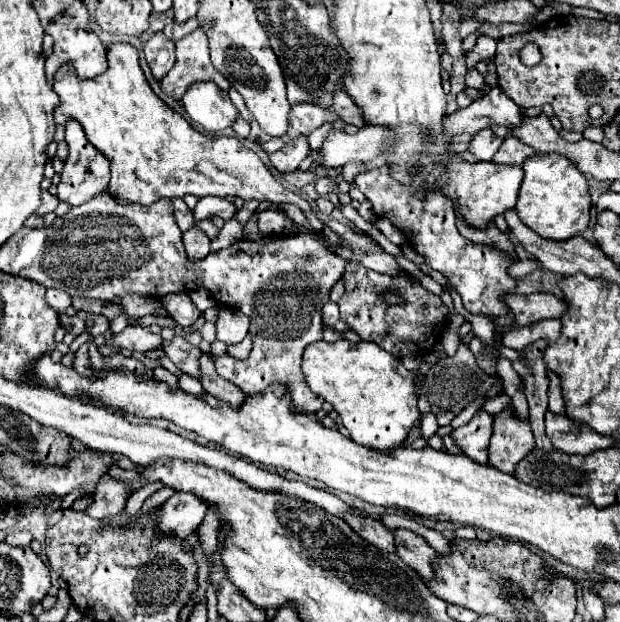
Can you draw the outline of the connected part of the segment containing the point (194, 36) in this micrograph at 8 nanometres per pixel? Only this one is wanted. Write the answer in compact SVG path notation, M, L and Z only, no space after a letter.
M194 30L176 42L176 64L160 86L168 96L182 100L186 88L200 80L212 80L220 90L230 88L230 82L210 62L204 30Z

